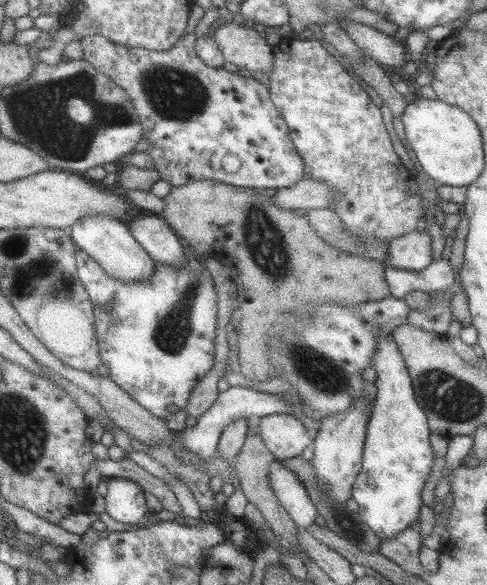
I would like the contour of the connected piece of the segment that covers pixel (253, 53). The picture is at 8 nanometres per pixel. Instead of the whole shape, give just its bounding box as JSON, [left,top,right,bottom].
[212,18,274,75]

